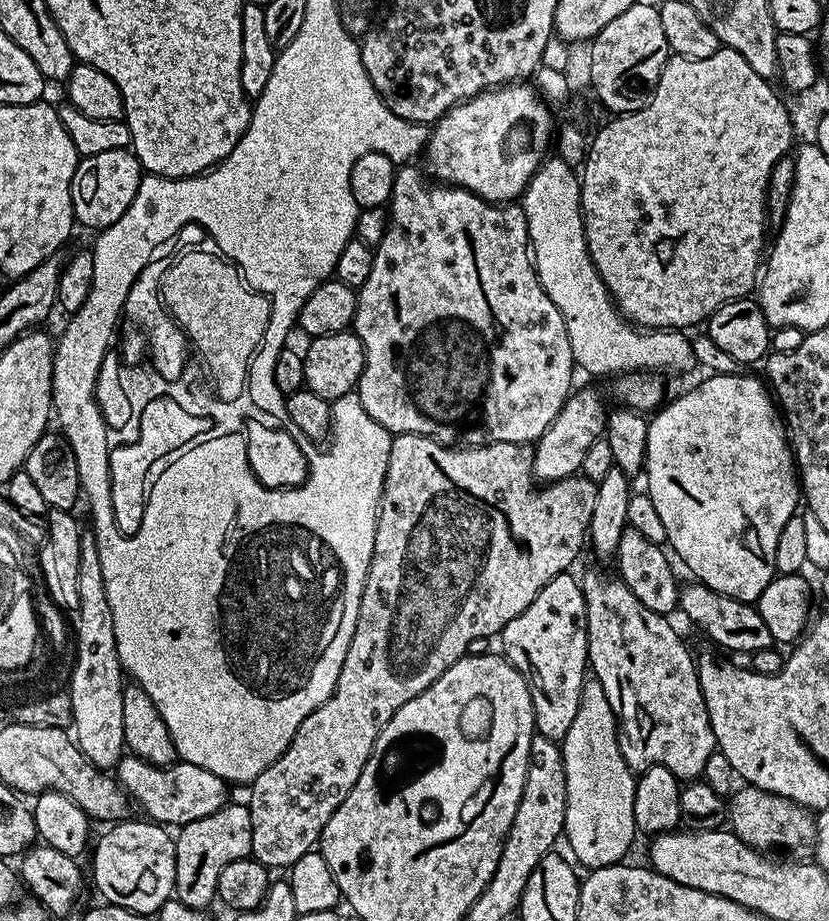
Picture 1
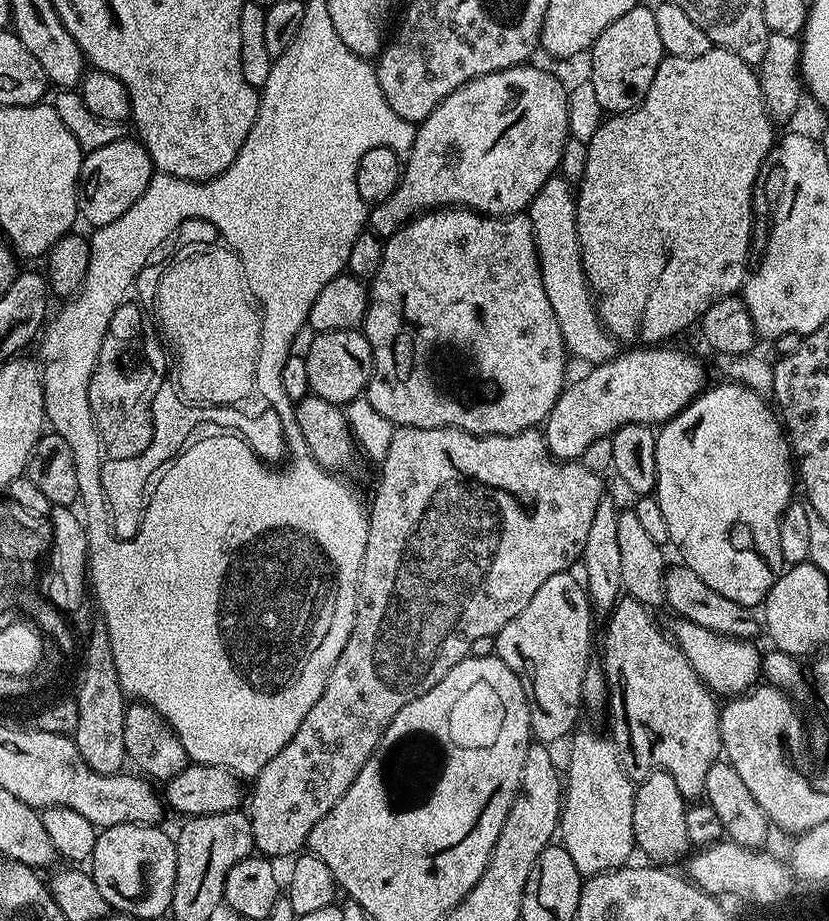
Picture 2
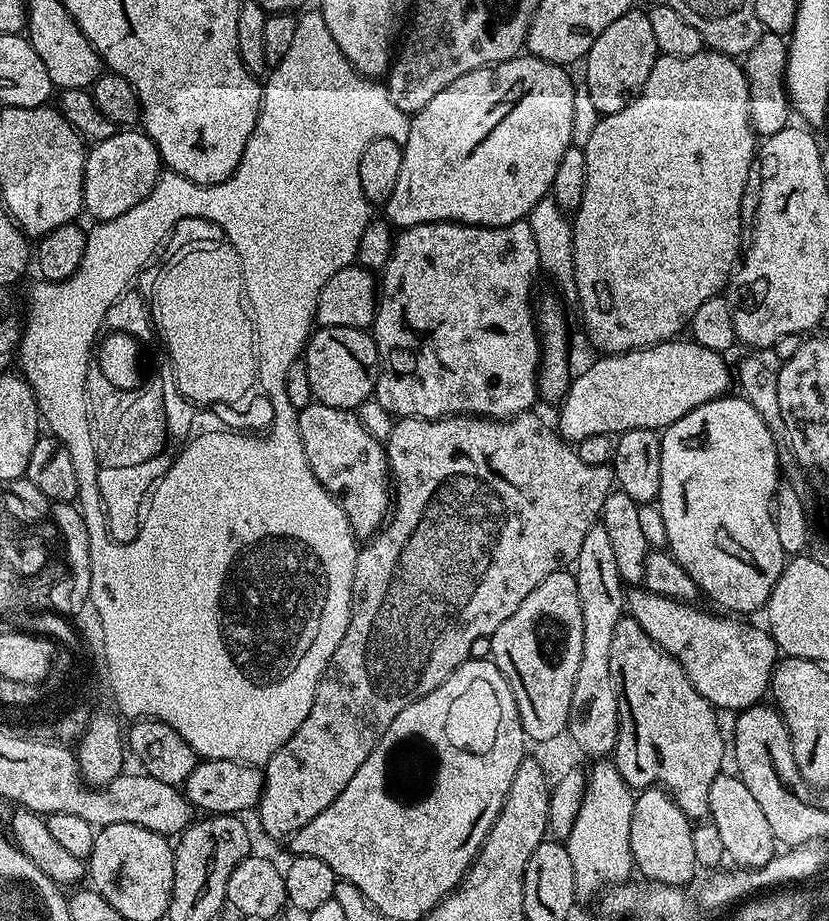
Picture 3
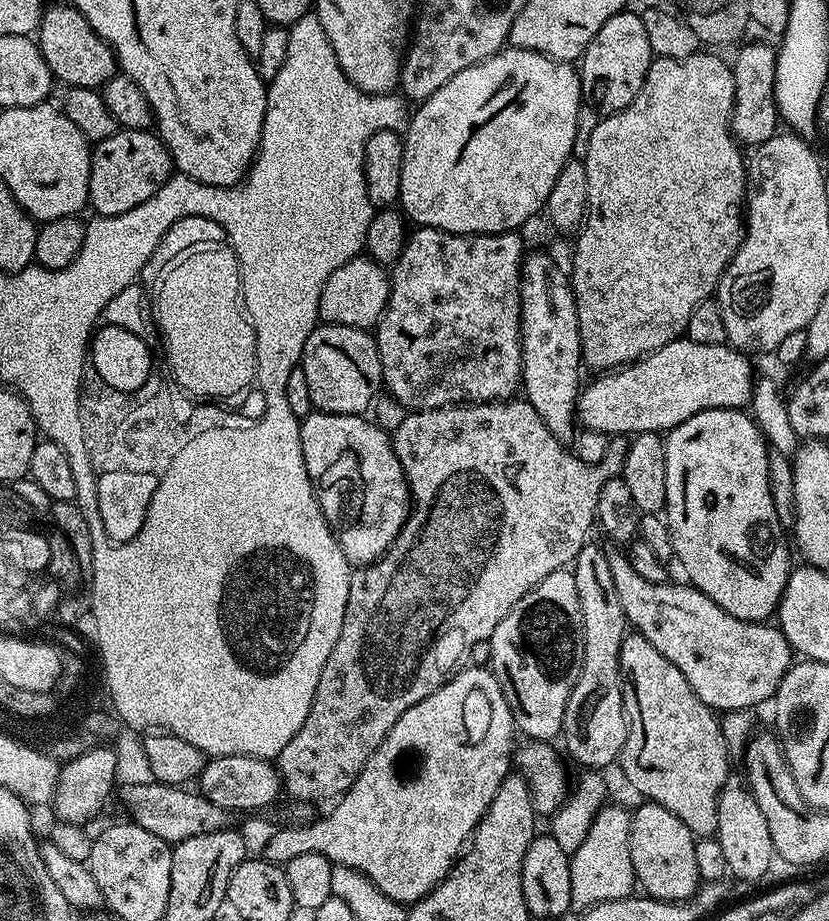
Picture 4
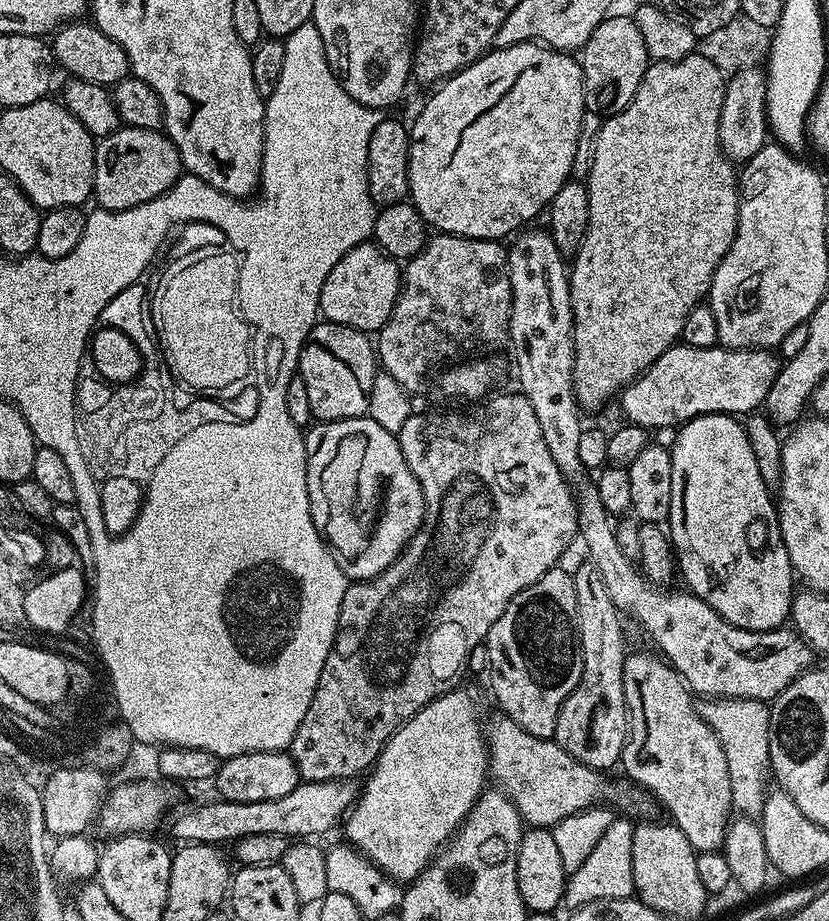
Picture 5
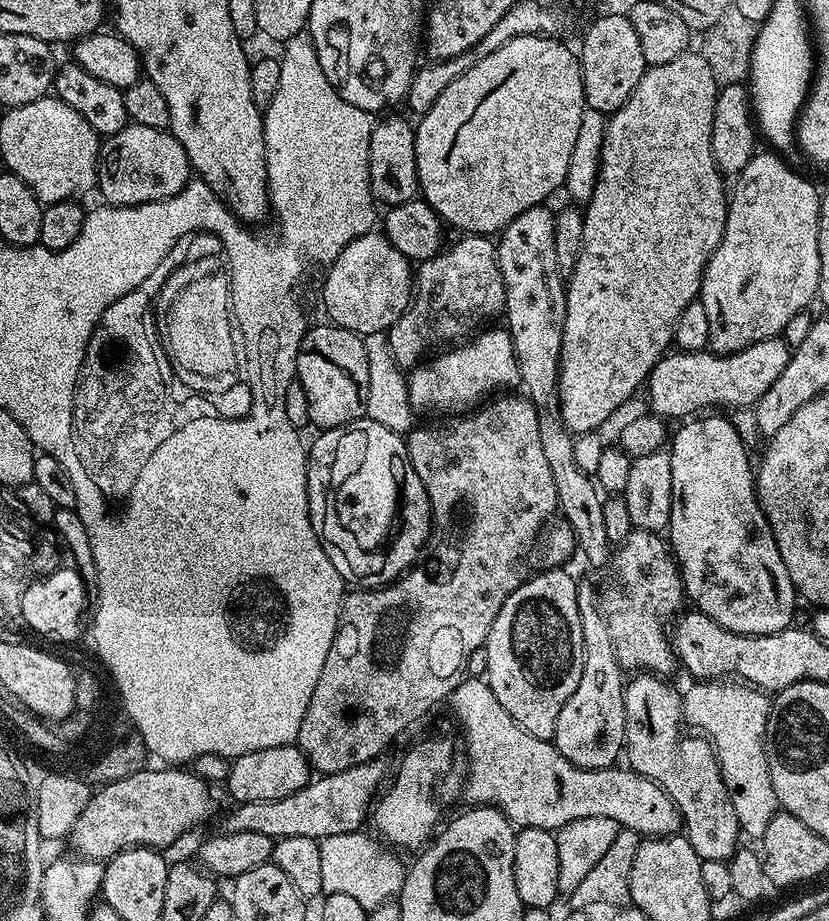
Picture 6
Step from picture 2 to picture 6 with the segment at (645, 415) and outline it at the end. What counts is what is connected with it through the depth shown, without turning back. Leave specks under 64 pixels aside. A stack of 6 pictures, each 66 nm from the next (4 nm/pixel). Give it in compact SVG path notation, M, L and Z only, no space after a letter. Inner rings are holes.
M773 338L770 340L759 340L757 344L752 344L746 350L742 350L741 352L734 352L731 354L717 354L711 350L705 350L702 352L681 352L679 350L673 351L671 354L665 355L663 360L657 362L654 366L654 370L648 376L646 381L646 392L648 388L648 404L653 413L661 418L673 418L672 416L684 416L680 418L688 418L693 415L692 412L695 408L704 408L700 410L708 410L711 404L729 404L729 409L735 410L737 408L751 408L760 399L762 398L762 394L766 394L766 390L770 390L770 386L774 386L775 380L778 378L778 374L782 374L782 370L786 370L786 362L788 361L790 355L790 349L787 344L784 343L783 339Z

